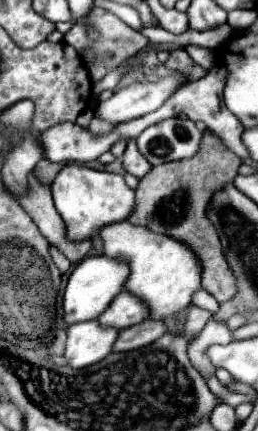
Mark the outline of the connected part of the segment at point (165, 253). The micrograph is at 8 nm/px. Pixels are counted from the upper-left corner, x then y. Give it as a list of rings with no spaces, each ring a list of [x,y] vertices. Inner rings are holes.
[[[111,223],[99,229],[103,241],[103,255],[109,259],[119,259],[129,265],[129,277],[123,285],[127,293],[137,297],[147,309],[149,319],[165,321],[177,315],[191,303],[191,295],[201,287],[197,261],[185,245],[177,245],[171,237],[157,237],[157,233],[145,233],[145,229],[133,229],[129,223]]]

